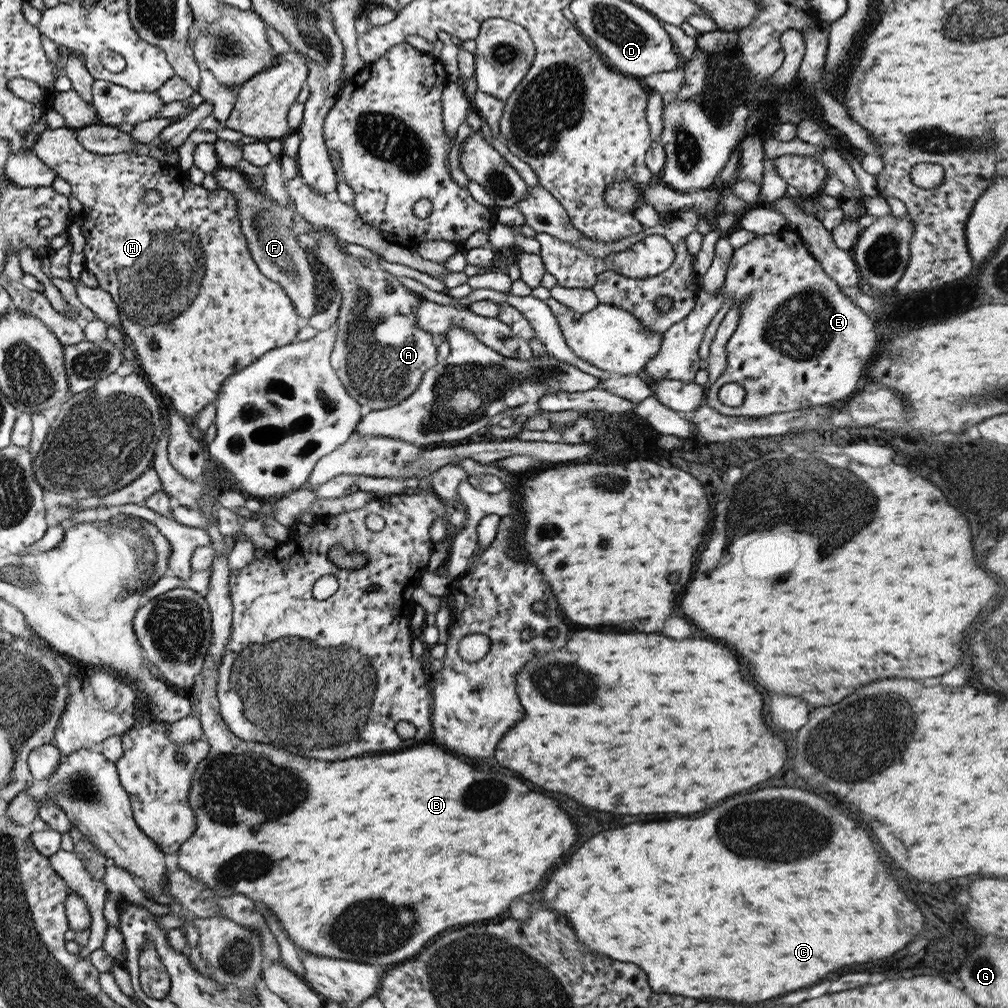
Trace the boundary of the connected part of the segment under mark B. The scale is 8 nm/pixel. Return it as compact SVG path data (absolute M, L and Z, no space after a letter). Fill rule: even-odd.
M208 470L206 474L206 480L203 479L203 485L205 485L205 489L207 492L203 494L203 496L199 496L199 508L197 510L201 511L203 515L207 515L209 517L209 524L205 530L207 531L207 535L211 537L211 542L209 542L209 546L214 548L218 554L214 557L212 565L209 567L211 572L209 587L205 596L203 596L206 604L208 606L208 612L210 613L210 628L212 629L211 641L207 648L207 654L205 654L205 658L203 658L203 668L201 668L200 674L198 675L198 680L196 681L196 687L193 689L191 694L193 697L197 698L196 706L194 707L193 714L197 717L199 721L202 733L203 740L208 744L209 750L207 751L207 755L197 763L195 766L195 771L191 773L191 781L189 781L189 791L187 791L187 804L189 804L189 808L191 808L191 812L193 812L193 818L195 818L195 827L191 836L187 838L187 840L183 841L179 848L176 850L177 853L177 862L178 868L181 870L185 870L189 876L193 876L195 880L199 880L199 882L203 882L215 896L231 896L231 894L243 894L243 896L247 896L247 898L251 898L255 904L259 904L259 906L263 906L263 908L269 908L269 912L277 918L277 922L281 924L281 928L285 930L285 934L287 934L289 940L291 940L292 944L295 948L301 948L303 952L309 952L309 954L315 954L315 956L327 956L327 958L339 958L339 960L349 960L353 963L359 964L368 964L373 966L394 966L395 964L399 964L399 962L403 963L403 960L407 960L407 956L413 956L413 954L417 954L423 946L427 946L435 936L439 936L441 932L445 932L445 930L449 930L449 928L457 928L457 926L463 926L463 924L471 924L471 922L481 922L481 920L487 920L487 918L493 918L493 916L497 916L497 914L501 914L505 908L507 908L507 904L513 900L513 898L517 898L517 896L521 896L521 894L525 894L525 892L531 892L539 882L541 882L541 878L543 878L543 874L545 874L545 866L547 866L547 870L559 860L559 844L561 844L561 854L575 842L575 828L573 828L573 824L569 822L569 818L567 818L567 814L563 814L559 808L557 808L557 802L553 800L553 798L549 798L549 796L543 796L541 792L539 792L539 798L535 798L535 792L533 790L529 790L527 786L523 786L513 774L509 774L507 772L507 776L503 776L503 774L489 774L489 772L479 772L479 770L475 770L473 766L469 766L463 758L461 758L461 762L459 762L459 758L457 756L451 756L451 754L447 754L447 752L443 752L441 748L435 748L435 746L419 746L419 748L409 748L409 750L403 750L403 752L397 752L397 754L387 754L387 756L369 756L369 758L351 758L351 760L339 760L339 762L331 762L331 764L327 764L327 762L323 762L323 760L313 760L313 758L302 757L299 755L293 756L290 752L285 752L285 750L279 750L279 748L275 748L275 746L269 746L269 744L261 744L253 741L245 741L237 738L226 726L225 722L223 722L221 716L219 716L219 703L217 703L216 695L215 695L215 686L217 682L217 668L219 668L219 663L221 663L221 656L225 652L225 645L229 642L230 638L230 625L231 625L231 614L232 614L232 604L231 600L228 598L228 569L226 568L226 556L228 553L224 552L223 549L223 534L217 530L217 507L213 506L213 502L209 502L209 497L213 497L213 495L217 495L217 491L215 489L215 482L212 480L212 470ZM225 860L255 860L257 864L249 864L249 862L245 862L245 864L225 864Z

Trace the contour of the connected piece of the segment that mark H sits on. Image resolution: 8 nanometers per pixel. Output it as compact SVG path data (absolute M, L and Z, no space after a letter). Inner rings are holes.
M68 127L47 129L37 138L32 154L55 171L57 177L69 183L71 194L85 208L77 217L85 238L83 246L84 268L93 274L98 287L108 292L111 300L115 303L120 320L120 330L132 347L141 375L161 399L174 406L181 417L193 422L193 418L202 408L214 402L219 387L230 374L239 372L245 366L249 366L251 362L258 360L272 348L279 348L294 341L295 334L299 330L297 314L279 284L263 276L259 272L257 264L253 262L245 237L240 231L235 197L227 189L215 188L210 184L195 185L189 181L185 171L179 167L159 164L155 158L136 156L135 154L127 155L126 153L97 155L88 152L77 142L76 130ZM147 189L153 189L153 191L159 193L159 202L149 207L144 206L141 202L141 197L145 195Z

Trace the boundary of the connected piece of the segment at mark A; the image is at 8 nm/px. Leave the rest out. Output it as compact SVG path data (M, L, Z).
M317 227L317 234L309 233L312 235L317 241L317 247L313 248L313 256L317 258L315 262L319 262L319 264L323 264L325 268L327 268L327 272L329 272L329 276L335 284L335 288L339 289L341 293L341 303L339 304L339 310L337 313L335 326L337 326L337 331L335 331L335 339L333 339L333 348L331 350L329 356L329 362L331 364L331 368L335 371L337 378L340 380L341 384L344 386L344 389L347 391L347 394L358 402L360 405L369 406L370 409L379 410L383 408L389 408L391 405L395 405L399 403L399 401L403 401L407 396L411 395L415 387L421 381L421 377L423 372L427 369L435 366L437 362L437 352L435 344L433 344L433 338L431 337L431 333L425 332L423 329L419 329L417 327L417 323L415 323L415 310L417 310L417 306L419 306L419 301L417 301L420 297L416 296L411 291L408 291L403 287L397 277L391 275L390 273L385 272L385 270L379 269L379 266L375 264L365 264L365 262L361 261L361 258L351 257L346 253L343 253L341 250L341 246L343 242L340 242L337 237L335 237L335 233L331 231L331 229L325 229L322 227Z

